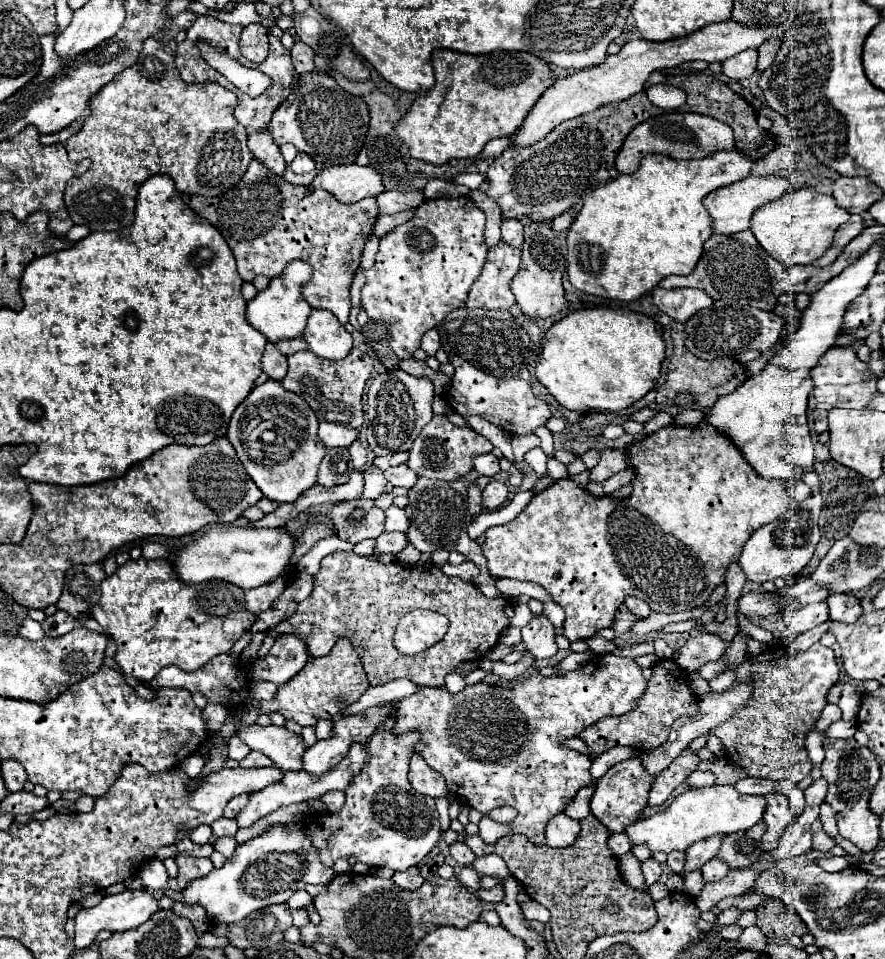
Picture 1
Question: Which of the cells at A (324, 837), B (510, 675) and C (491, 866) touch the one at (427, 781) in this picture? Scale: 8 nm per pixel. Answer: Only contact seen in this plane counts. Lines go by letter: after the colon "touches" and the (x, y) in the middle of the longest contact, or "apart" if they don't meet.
A: touches (411, 784)
B: apart
C: apart

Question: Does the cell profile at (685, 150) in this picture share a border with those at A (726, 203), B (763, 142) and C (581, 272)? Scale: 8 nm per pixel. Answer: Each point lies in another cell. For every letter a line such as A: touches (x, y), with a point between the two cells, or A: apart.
A: apart
B: touches (715, 119)
C: touches (675, 158)

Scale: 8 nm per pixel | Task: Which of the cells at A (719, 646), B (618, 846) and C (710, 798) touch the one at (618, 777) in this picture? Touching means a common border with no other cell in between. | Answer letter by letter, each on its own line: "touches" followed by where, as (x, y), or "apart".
A: apart
B: touches (618, 832)
C: touches (631, 823)

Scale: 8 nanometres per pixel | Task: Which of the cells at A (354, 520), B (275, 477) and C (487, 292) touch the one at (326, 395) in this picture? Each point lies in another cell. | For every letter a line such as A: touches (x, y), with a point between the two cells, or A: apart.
A: apart
B: touches (310, 408)
C: apart

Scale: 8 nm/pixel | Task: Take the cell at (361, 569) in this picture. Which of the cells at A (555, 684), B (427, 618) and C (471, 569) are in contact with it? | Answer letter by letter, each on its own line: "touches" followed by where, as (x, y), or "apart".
A: touches (430, 686)
B: touches (428, 647)
C: touches (452, 576)

